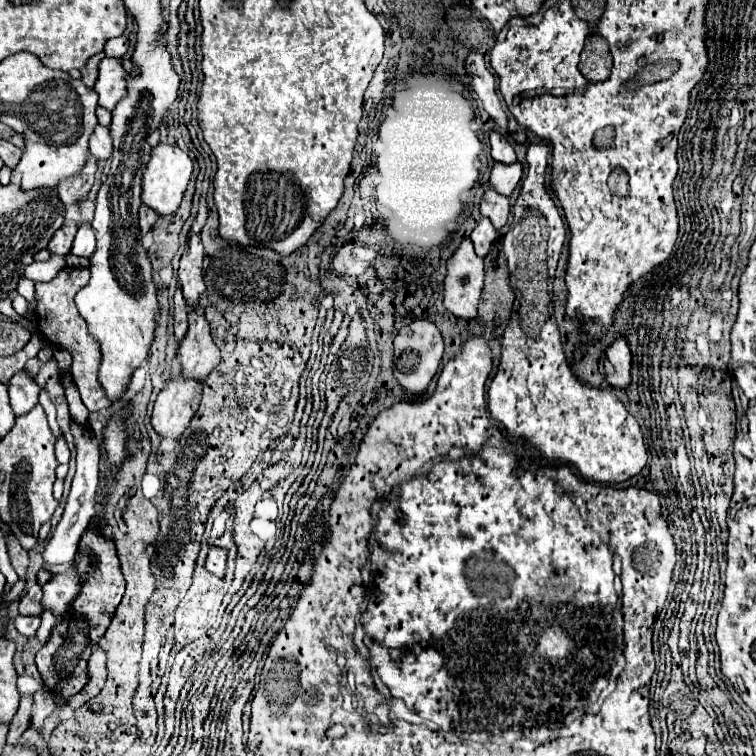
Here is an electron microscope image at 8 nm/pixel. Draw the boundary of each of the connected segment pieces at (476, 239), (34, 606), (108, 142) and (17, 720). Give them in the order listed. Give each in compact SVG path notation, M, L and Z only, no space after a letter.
M482 218L482 220L478 222L478 226L476 226L476 228L472 230L472 234L470 234L478 256L486 256L486 254L488 254L492 242L494 242L494 238L496 238L496 234L498 234L498 232L496 232L496 228L492 228L492 222L490 222L490 220Z
M38 584L28 588L28 592L20 598L18 614L22 614L22 616L40 616L44 612L40 608L40 596L42 596L42 588Z
M96 126L96 132L90 136L90 154L98 160L108 160L112 156L112 138L108 128Z
M22 696L20 700L20 708L16 712L16 716L12 718L12 722L8 724L10 730L8 730L8 738L6 738L6 744L14 744L22 734L24 730L28 728L28 718L30 718L30 708L32 708L32 696Z

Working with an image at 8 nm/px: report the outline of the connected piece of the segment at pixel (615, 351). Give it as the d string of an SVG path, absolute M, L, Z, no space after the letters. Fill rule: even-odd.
M622 338L616 340L606 350L606 354L602 356L602 360L610 362L616 368L616 374L614 376L606 376L608 384L612 388L626 390L630 386L630 378L632 378L632 354L630 354L630 348L628 348L626 340L622 340Z

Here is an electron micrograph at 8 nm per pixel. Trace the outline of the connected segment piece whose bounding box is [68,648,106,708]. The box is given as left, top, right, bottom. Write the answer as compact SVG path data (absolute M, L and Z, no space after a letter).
M96 648L92 652L92 656L88 660L88 668L90 668L90 682L76 696L72 696L72 700L68 700L68 704L72 708L80 708L82 704L86 704L104 686L104 682L106 682L106 652L102 648Z

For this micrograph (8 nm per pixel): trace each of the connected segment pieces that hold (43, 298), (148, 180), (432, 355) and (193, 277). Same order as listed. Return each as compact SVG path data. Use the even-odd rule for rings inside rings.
M62 268L58 272L58 276L46 284L38 282L36 284L36 324L38 330L44 334L44 338L50 344L56 344L58 348L66 348L72 354L72 376L74 382L80 390L82 402L90 412L96 412L100 408L110 406L110 402L104 396L104 390L98 384L96 378L96 368L100 362L100 346L96 344L96 340L92 340L92 336L86 330L84 318L78 314L78 308L74 304L74 296L80 288L84 288L84 284L88 282L88 268Z
M170 144L154 146L150 156L152 158L150 158L144 178L142 178L142 202L162 216L172 214L178 210L178 204L186 190L188 178L192 174L192 160L184 150L180 150L178 146L170 146Z
M414 320L394 336L394 378L412 394L422 394L442 362L444 342L440 330L428 320Z
M190 232L188 248L184 250L178 268L178 280L182 284L182 292L188 306L198 306L198 298L206 290L202 280L202 258L204 258L204 246L200 234Z

